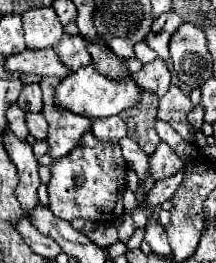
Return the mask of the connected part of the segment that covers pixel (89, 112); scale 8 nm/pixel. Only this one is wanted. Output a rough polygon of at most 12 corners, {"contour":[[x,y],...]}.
{"contour":[[93,64],[63,78],[55,98],[87,118],[141,102],[131,78],[111,80]]}

